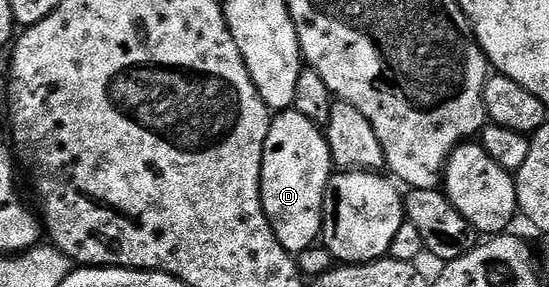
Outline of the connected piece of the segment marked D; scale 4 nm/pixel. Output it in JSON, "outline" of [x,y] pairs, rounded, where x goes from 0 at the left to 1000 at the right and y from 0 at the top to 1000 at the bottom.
{"outline":[[[536,373],[503,390],[483,484],[479,592],[475,596],[475,707],[486,774],[497,791],[497,819],[526,885],[539,889],[572,857],[588,808],[588,683],[592,652],[607,613],[607,564],[590,453],[572,436]]]}

